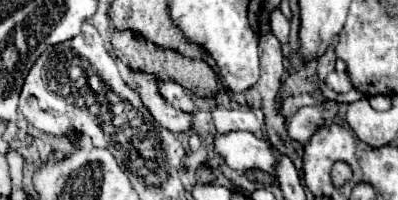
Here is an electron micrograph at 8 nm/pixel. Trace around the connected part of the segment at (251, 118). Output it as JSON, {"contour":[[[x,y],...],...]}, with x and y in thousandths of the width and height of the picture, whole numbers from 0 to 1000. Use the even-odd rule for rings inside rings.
{"contour":[[[540,525],[530,545],[530,585],[535,585],[545,655],[555,655],[555,665],[611,645],[611,655],[631,655],[651,695],[666,695],[661,655],[656,655],[656,615],[646,605],[646,585],[636,575],[631,545],[606,555],[606,545],[570,545],[570,535]]]}

